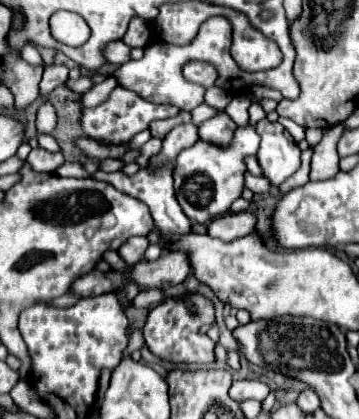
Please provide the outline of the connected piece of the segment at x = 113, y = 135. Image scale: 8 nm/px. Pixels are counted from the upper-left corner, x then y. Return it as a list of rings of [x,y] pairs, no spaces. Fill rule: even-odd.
[[[116,86],[100,106],[82,110],[80,124],[82,124],[82,132],[92,140],[98,140],[102,144],[124,144],[124,142],[132,140],[138,132],[146,130],[152,120],[172,118],[178,112],[180,112],[180,108],[176,108],[176,106],[154,104],[154,102],[148,102],[148,100],[140,98],[136,92],[126,90],[124,86]]]

